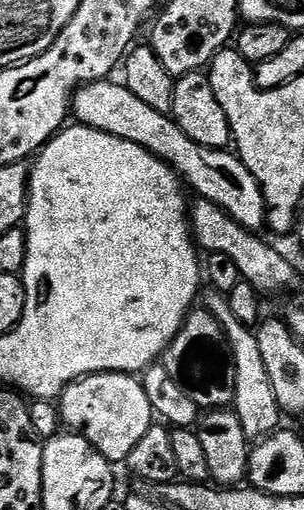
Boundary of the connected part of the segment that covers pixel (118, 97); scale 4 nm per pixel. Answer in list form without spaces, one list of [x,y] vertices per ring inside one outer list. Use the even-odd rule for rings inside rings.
[[[100,80],[80,87],[72,96],[71,114],[76,115],[75,122],[81,127],[98,129],[108,135],[122,137],[132,144],[142,145],[154,157],[172,166],[177,175],[189,188],[197,192],[199,198],[214,201],[218,209],[222,209],[240,227],[255,233],[265,230],[268,217],[268,207],[264,204],[264,194],[250,169],[240,159],[240,156],[228,149],[218,147],[203,147],[179,129],[171,116],[158,113],[150,105],[143,104],[128,87],[121,82]]]

